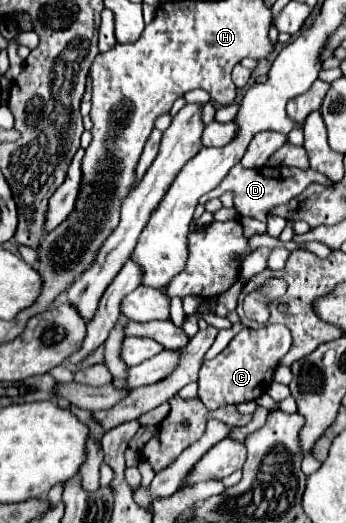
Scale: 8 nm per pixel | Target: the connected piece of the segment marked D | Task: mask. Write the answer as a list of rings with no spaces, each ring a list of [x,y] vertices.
[[[240,163],[234,165],[228,173],[228,177],[210,193],[200,197],[200,203],[204,205],[208,199],[214,197],[222,197],[224,193],[232,193],[234,195],[234,207],[242,217],[254,217],[262,223],[266,223],[268,219],[268,209],[274,205],[282,205],[286,201],[290,201],[292,197],[296,197],[302,189],[306,189],[310,183],[324,183],[328,185],[330,181],[326,177],[322,177],[320,173],[314,173],[312,169],[298,169],[298,167],[262,167],[262,169],[244,169]]]

